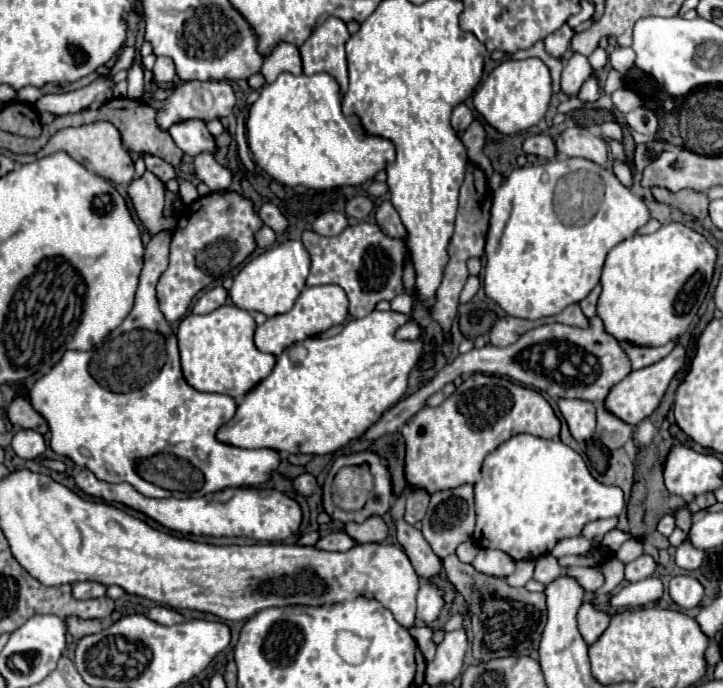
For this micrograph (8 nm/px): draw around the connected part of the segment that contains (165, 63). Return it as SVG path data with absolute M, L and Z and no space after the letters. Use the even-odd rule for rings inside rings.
M159 57L155 61L155 67L151 69L151 73L157 83L171 83L175 79L175 67L171 65L169 57Z

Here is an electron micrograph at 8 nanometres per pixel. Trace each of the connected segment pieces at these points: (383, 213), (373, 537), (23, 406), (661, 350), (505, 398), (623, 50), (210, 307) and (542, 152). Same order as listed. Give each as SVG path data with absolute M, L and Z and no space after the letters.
M383 201L377 209L375 209L375 219L379 229L391 237L391 239L399 239L399 241L407 241L407 229L403 227L399 213L395 211L395 207L391 205L391 201Z
M371 515L361 525L349 523L349 525L345 525L345 531L357 543L379 543L387 537L387 525L379 515Z
M15 397L13 403L7 409L7 417L15 427L23 427L23 429L35 429L43 435L49 433L47 421L33 409L33 405L23 399L23 397Z
M673 339L673 341L669 341L667 345L661 345L661 347L639 347L639 345L633 345L629 341L619 341L619 345L623 347L625 355L629 357L631 369L637 371L637 369L643 369L647 365L661 361L665 355L671 353L671 349L677 345L677 341L679 339Z
M475 373L439 407L425 407L403 425L401 435L407 445L405 479L411 481L411 487L423 487L429 493L475 483L479 481L483 457L503 441L519 433L553 439L559 435L559 427L561 421L541 393L505 377Z
M615 47L609 55L609 63L613 69L625 73L633 67L633 59L635 59L635 53L631 47Z
M217 285L217 287L205 291L205 293L197 299L197 303L193 305L193 313L199 313L199 315L211 313L211 311L215 311L217 307L225 305L225 299L227 299L225 287L223 287L223 285Z
M545 133L527 137L527 139L523 141L523 151L525 151L527 155L533 153L533 155L539 155L539 157L547 157L547 159L555 157L555 153L557 153L553 139L551 139L549 135L545 135Z

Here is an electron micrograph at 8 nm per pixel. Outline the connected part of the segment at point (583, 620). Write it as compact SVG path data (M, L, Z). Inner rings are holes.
M585 603L579 613L577 613L577 623L579 623L579 633L587 645L593 645L601 633L609 625L609 615L603 611L597 611L591 603Z

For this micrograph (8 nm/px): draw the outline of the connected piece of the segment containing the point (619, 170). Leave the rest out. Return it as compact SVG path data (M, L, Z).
M615 161L613 171L615 171L617 179L619 179L619 181L621 181L625 187L633 189L633 175L631 175L631 171L629 171L629 167L627 167L627 165L623 165L621 161Z

